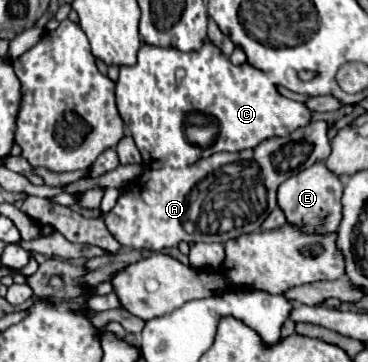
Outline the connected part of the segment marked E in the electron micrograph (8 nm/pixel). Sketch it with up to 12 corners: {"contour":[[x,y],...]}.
{"contour":[[326,164],[278,188],[286,222],[332,234],[342,218],[342,184]]}

